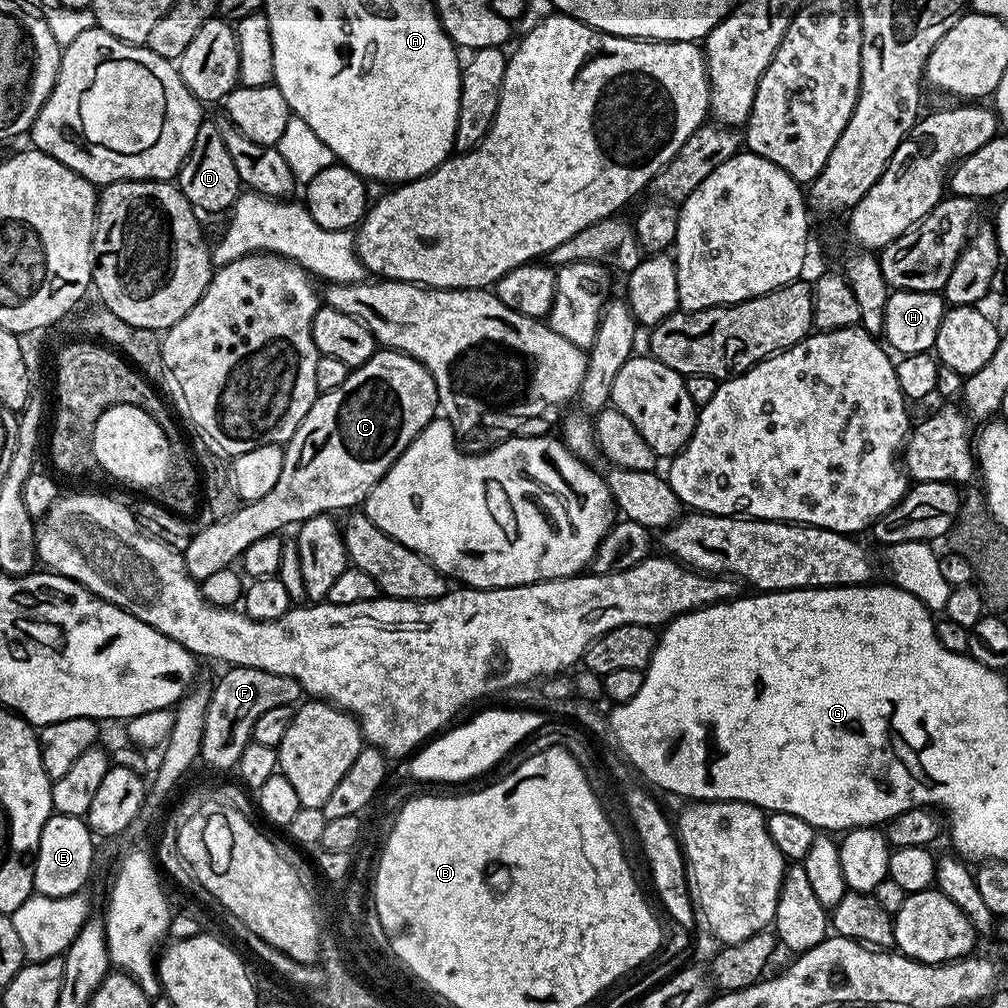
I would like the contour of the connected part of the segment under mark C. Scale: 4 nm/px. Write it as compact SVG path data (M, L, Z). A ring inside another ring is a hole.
M378 350L361 368L351 369L346 382L342 382L338 390L317 395L298 430L283 445L282 474L278 474L274 487L262 498L241 503L234 514L217 519L212 522L216 524L208 524L193 535L192 547L182 552L189 576L199 582L218 570L233 567L243 557L250 542L283 533L287 524L299 526L315 516L336 514L338 510L352 510L363 505L370 490L437 412L436 383L426 366L405 352Z

